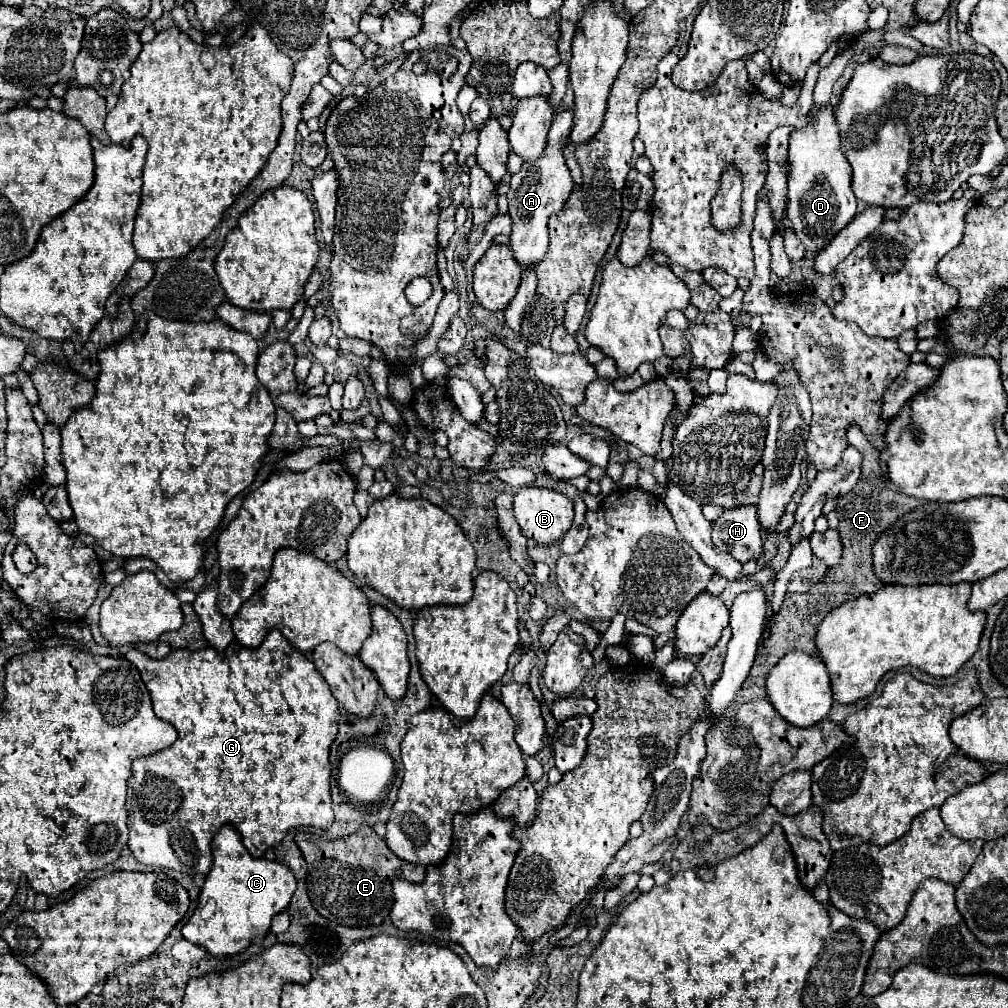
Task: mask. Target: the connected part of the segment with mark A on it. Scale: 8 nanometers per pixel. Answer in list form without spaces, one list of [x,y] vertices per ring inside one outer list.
[[[572,109],[564,113],[556,113],[550,133],[548,133],[548,145],[544,151],[544,157],[538,157],[534,161],[528,161],[522,165],[522,169],[512,175],[510,189],[506,193],[508,197],[508,215],[512,219],[512,233],[510,233],[510,247],[520,263],[522,269],[536,267],[542,257],[548,251],[548,217],[552,213],[558,213],[568,199],[572,191],[572,177],[564,163],[562,147],[568,143],[568,135],[572,129]]]

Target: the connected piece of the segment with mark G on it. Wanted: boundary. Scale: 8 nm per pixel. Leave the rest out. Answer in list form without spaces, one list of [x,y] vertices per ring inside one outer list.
[[[272,629],[266,635],[266,639],[260,643],[260,647],[256,647],[256,649],[240,647],[236,643],[228,645],[228,649],[222,655],[218,655],[216,649],[212,649],[212,647],[206,647],[206,649],[194,651],[194,653],[186,653],[184,649],[174,649],[172,655],[164,657],[162,661],[152,661],[150,657],[144,657],[144,653],[140,653],[138,649],[130,649],[124,657],[138,667],[142,681],[150,691],[156,717],[172,723],[178,729],[178,741],[174,745],[170,745],[168,749],[164,749],[160,753],[140,757],[132,763],[134,767],[132,767],[132,775],[128,779],[128,799],[126,799],[128,831],[130,831],[128,847],[140,863],[160,867],[160,869],[174,869],[174,871],[180,871],[186,875],[206,875],[212,867],[210,843],[222,825],[234,825],[238,829],[238,833],[242,835],[244,847],[250,851],[250,855],[262,857],[266,849],[278,845],[284,839],[284,835],[290,827],[312,825],[312,827],[328,829],[334,823],[334,811],[332,811],[332,799],[330,799],[328,751],[330,751],[330,743],[334,741],[334,737],[338,733],[338,717],[340,717],[338,703],[332,697],[324,677],[320,677],[320,671],[316,669],[316,665],[312,665],[312,661],[308,661],[308,657],[304,653],[294,651],[278,629]]]

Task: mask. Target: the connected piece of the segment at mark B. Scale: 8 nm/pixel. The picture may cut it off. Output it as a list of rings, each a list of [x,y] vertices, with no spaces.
[[[522,487],[514,495],[514,517],[516,517],[524,537],[534,539],[540,545],[552,545],[570,529],[572,519],[574,519],[574,507],[566,495],[562,495],[554,489]]]

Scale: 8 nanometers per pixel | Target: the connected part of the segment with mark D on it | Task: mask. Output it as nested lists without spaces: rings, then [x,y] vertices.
[[[832,105],[822,107],[814,115],[814,125],[790,135],[788,159],[792,171],[788,177],[786,217],[806,247],[806,253],[820,253],[856,215],[856,197],[850,189],[852,167],[840,153],[840,133],[834,123]]]

